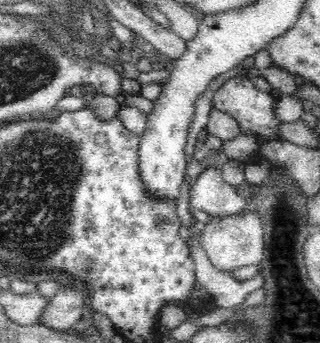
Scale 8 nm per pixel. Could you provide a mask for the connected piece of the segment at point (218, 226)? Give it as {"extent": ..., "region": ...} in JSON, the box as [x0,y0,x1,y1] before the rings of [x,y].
{"extent":[202,211,264,274],"region":[[[243,211],[232,216],[210,216],[210,222],[202,230],[202,242],[207,257],[223,274],[230,274],[235,268],[259,264],[263,257],[264,231],[259,214]]]}

